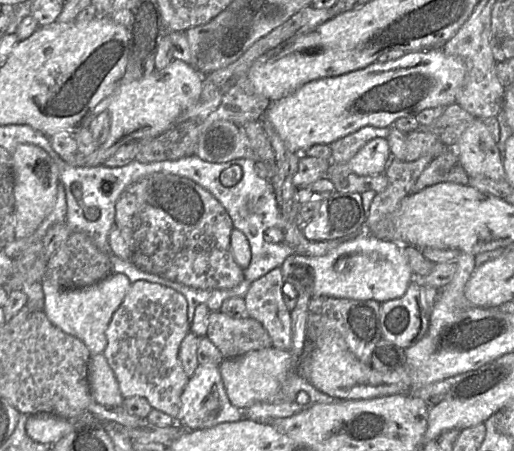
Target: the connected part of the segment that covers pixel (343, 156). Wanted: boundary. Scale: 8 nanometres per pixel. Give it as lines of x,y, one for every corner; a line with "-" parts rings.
365,126
354,133
332,142
329,145
332,151
329,161
331,163
347,163
369,141
375,138
387,138
389,133
390,128

